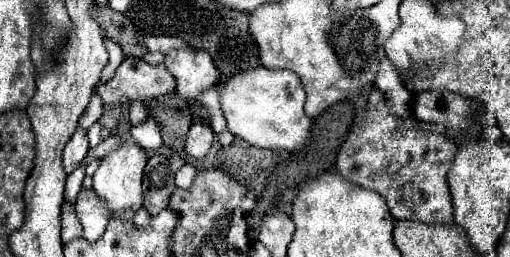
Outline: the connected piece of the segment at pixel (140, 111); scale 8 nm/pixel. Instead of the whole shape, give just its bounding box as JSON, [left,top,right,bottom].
[129,101,147,125]

